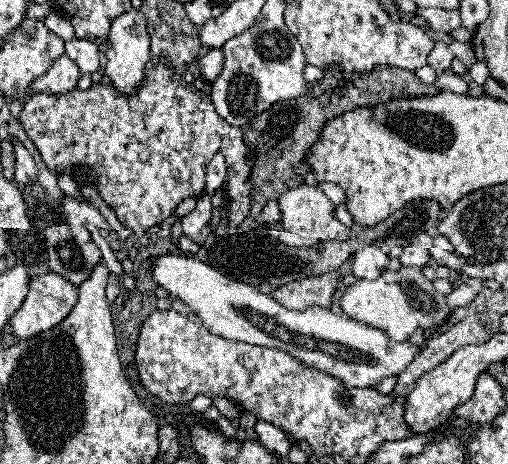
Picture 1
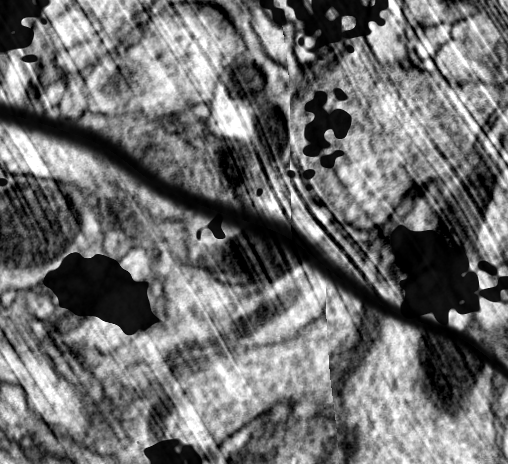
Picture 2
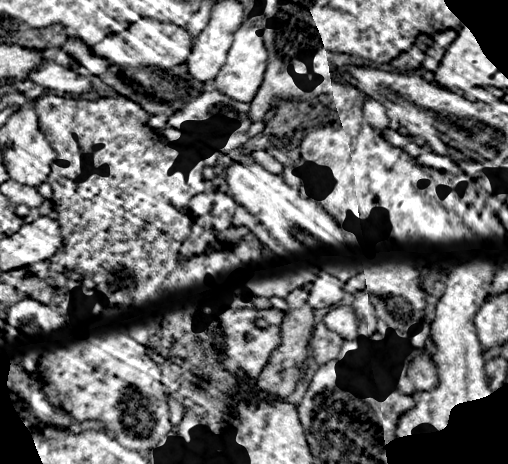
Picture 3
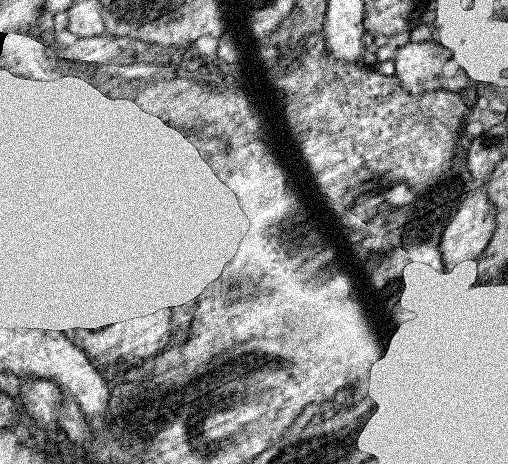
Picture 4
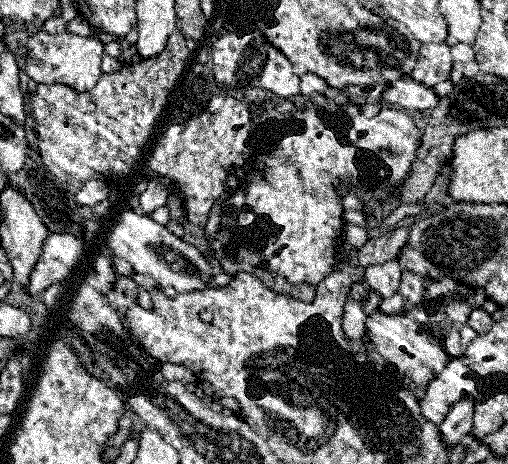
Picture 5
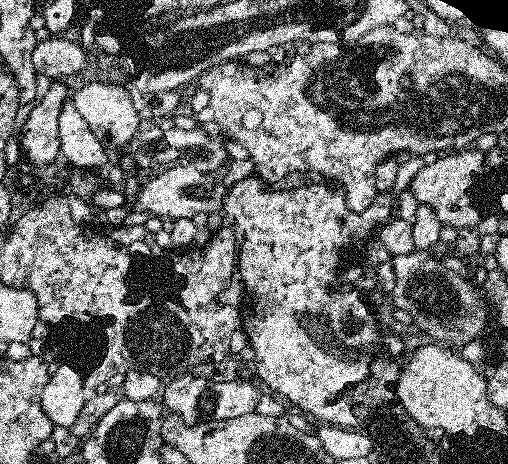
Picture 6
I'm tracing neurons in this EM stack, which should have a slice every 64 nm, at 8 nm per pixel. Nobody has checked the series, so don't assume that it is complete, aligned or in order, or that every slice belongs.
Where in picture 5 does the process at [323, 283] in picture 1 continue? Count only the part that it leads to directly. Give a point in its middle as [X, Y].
[284, 361]

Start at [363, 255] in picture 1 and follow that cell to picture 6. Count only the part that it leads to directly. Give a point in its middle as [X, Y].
[396, 236]

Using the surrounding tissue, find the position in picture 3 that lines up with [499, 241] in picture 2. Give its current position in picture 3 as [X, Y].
[170, 42]

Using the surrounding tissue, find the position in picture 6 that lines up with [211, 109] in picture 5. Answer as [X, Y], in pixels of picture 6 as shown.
[189, 341]

